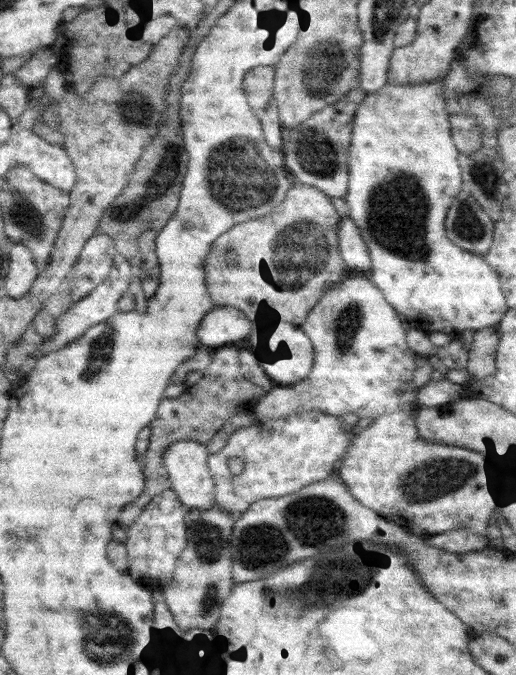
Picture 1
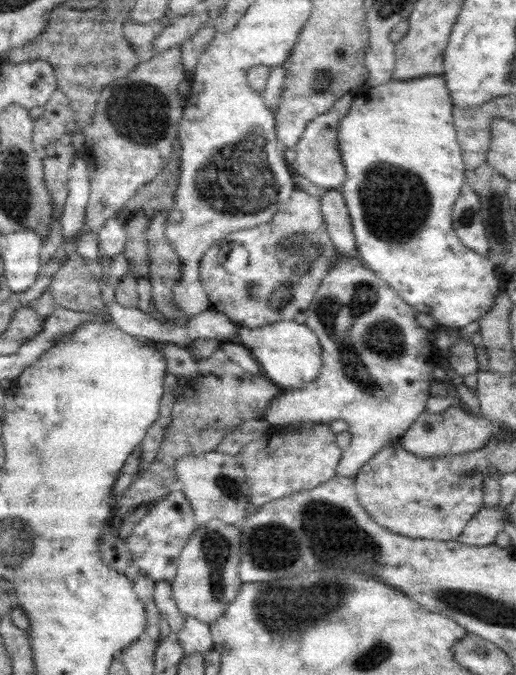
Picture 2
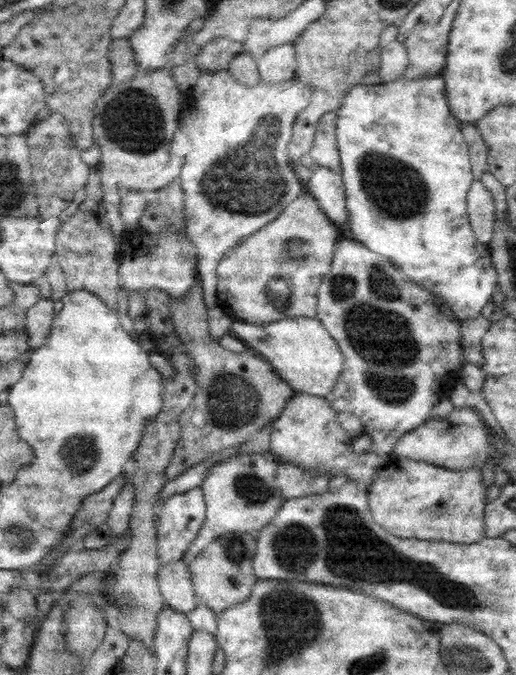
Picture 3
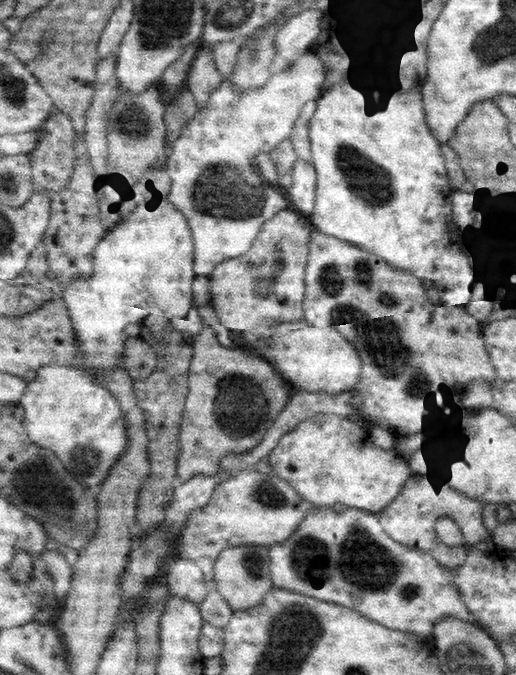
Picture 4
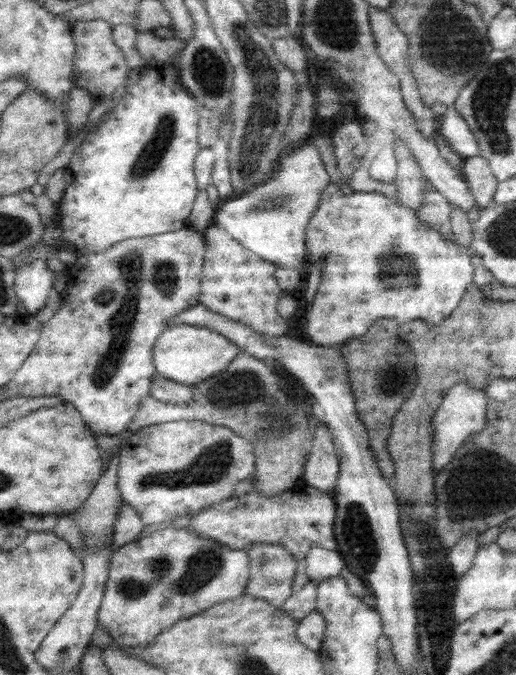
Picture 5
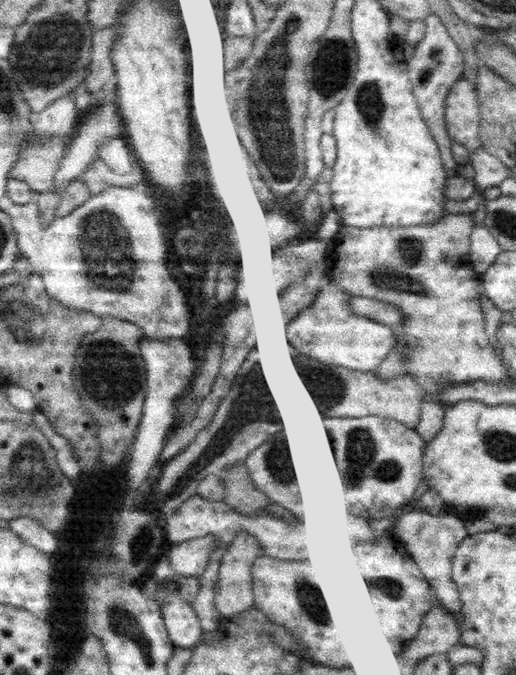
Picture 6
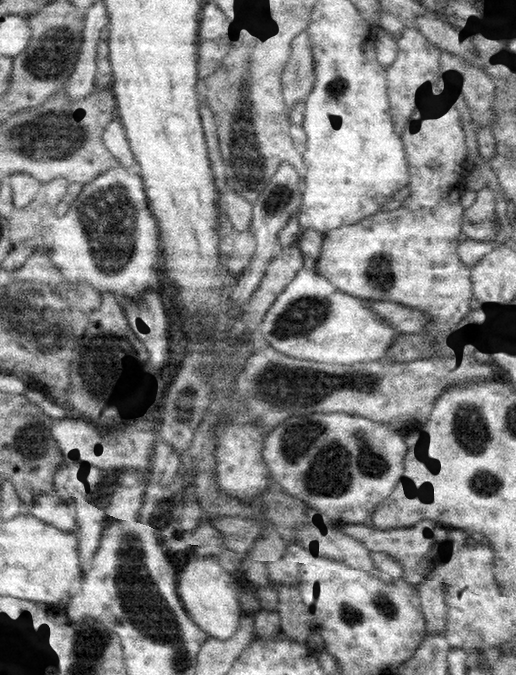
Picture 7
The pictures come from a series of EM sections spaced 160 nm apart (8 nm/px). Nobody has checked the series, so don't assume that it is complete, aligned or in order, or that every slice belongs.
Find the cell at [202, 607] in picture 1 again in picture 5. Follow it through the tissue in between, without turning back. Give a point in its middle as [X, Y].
[271, 568]

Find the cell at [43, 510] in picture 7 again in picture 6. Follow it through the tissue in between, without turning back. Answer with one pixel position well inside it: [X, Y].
[31, 532]

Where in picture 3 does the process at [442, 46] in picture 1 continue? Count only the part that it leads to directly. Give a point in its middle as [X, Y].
[427, 43]

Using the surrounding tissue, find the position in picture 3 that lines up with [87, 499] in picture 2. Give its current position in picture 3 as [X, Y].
[94, 495]

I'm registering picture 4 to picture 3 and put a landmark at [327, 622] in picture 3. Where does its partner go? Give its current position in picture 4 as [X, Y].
[331, 627]

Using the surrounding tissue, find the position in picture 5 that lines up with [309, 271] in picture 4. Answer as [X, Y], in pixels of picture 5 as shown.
[195, 272]

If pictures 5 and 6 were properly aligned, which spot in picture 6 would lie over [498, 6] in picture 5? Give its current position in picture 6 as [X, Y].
[0, 11]

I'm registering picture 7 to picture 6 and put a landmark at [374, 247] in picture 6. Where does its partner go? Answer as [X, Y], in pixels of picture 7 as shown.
[351, 248]

